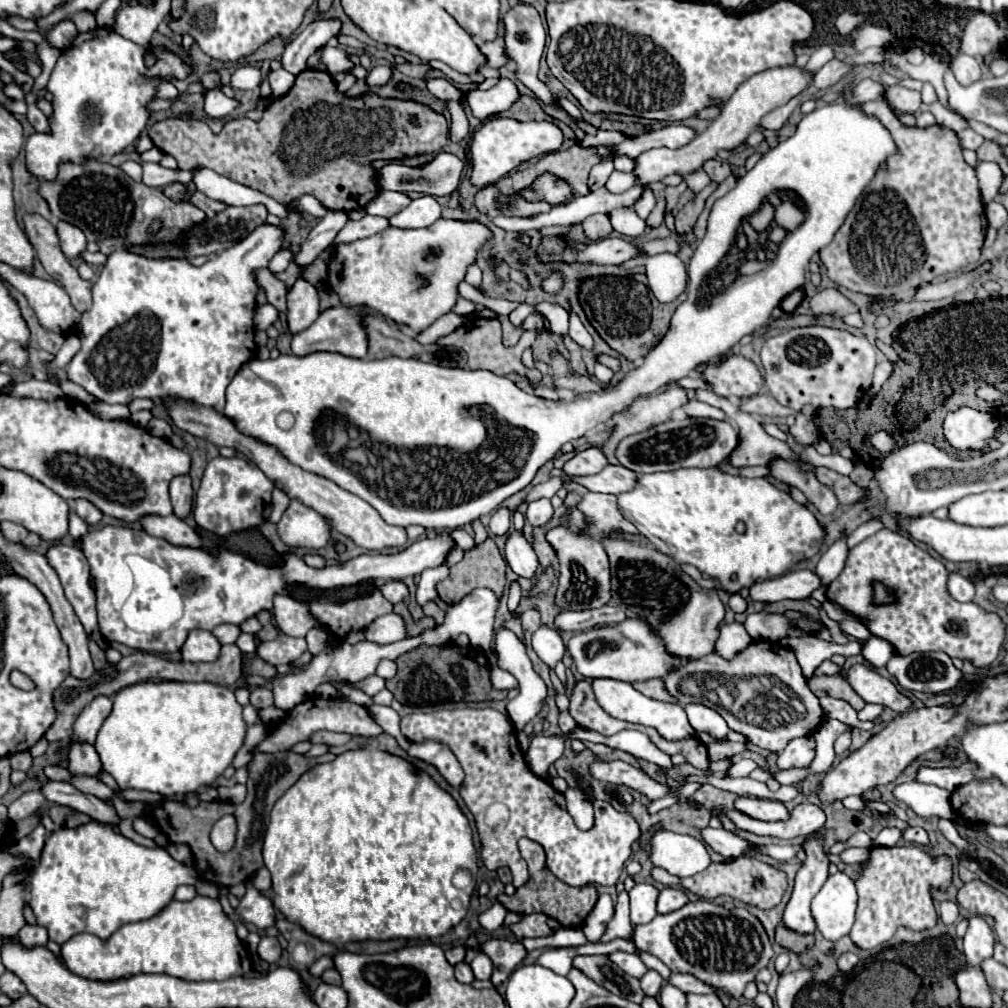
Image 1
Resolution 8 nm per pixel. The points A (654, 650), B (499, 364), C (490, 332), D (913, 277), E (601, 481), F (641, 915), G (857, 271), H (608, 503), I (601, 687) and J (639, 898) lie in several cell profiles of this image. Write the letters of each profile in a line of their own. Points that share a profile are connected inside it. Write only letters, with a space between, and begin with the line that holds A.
A
B C
D G
E
F J
H
I

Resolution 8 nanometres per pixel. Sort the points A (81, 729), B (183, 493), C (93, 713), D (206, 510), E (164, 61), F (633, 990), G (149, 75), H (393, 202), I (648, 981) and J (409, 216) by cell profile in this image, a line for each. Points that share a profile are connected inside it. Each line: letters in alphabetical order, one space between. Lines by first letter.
A C
B
D
E G
F
H
I
J

